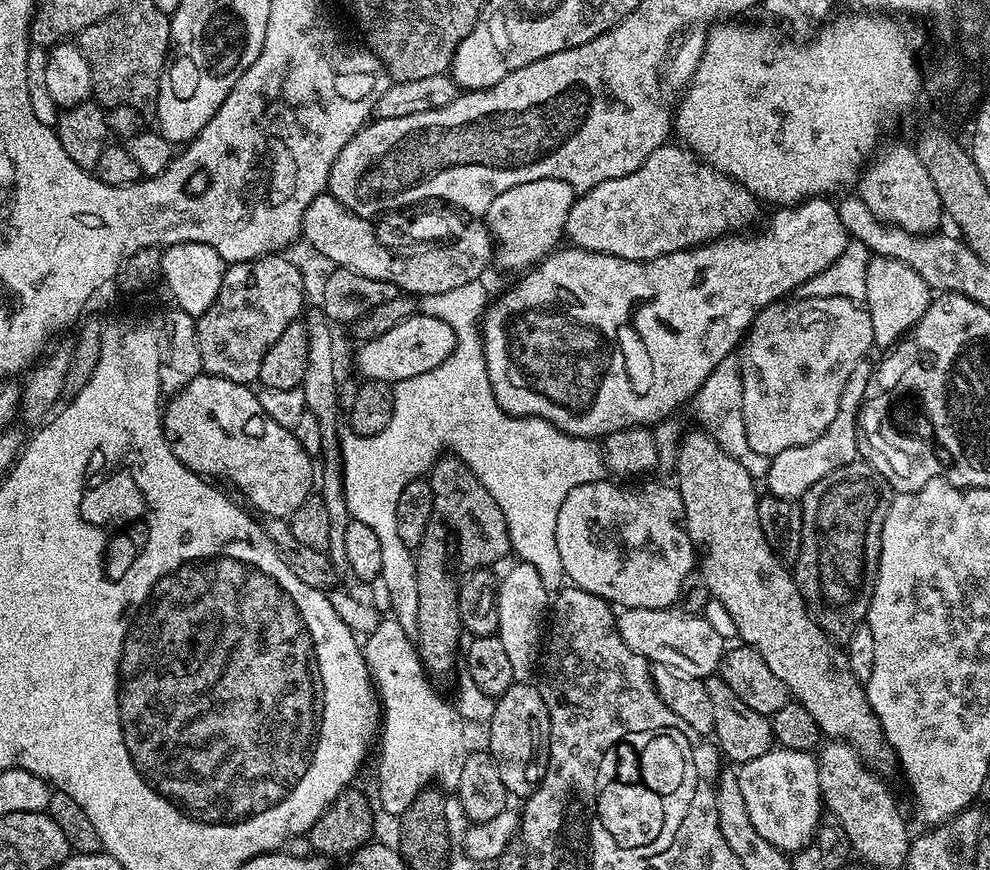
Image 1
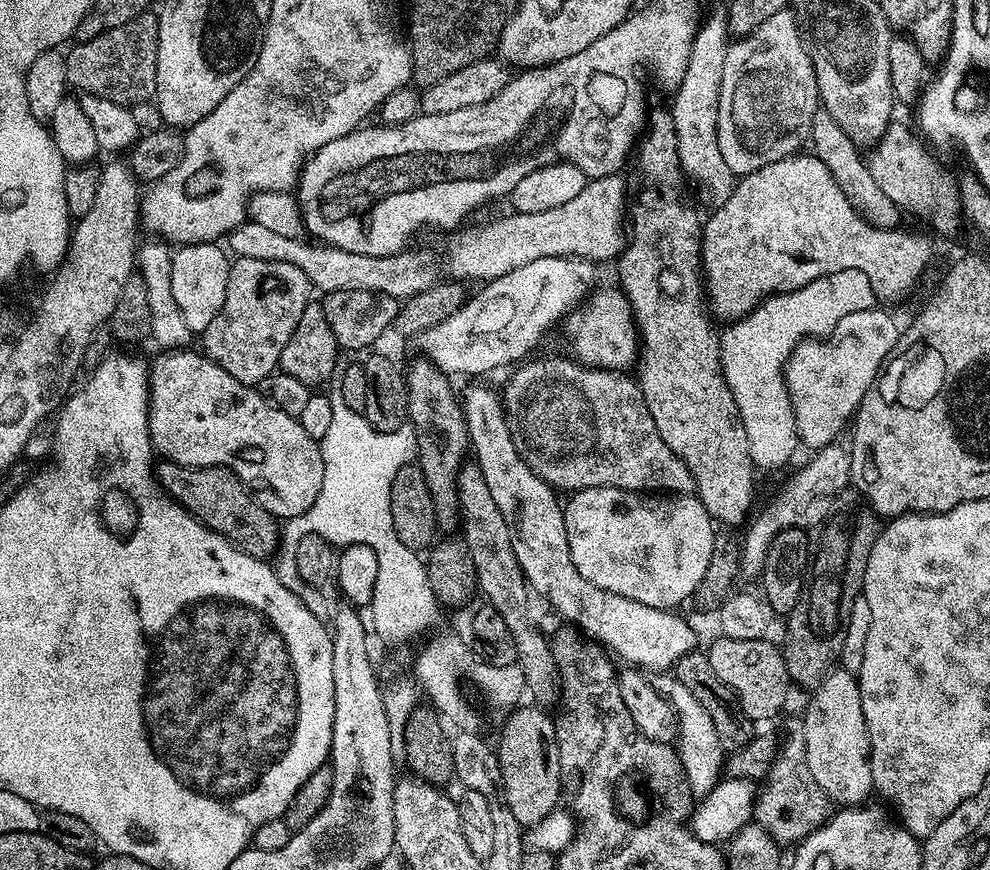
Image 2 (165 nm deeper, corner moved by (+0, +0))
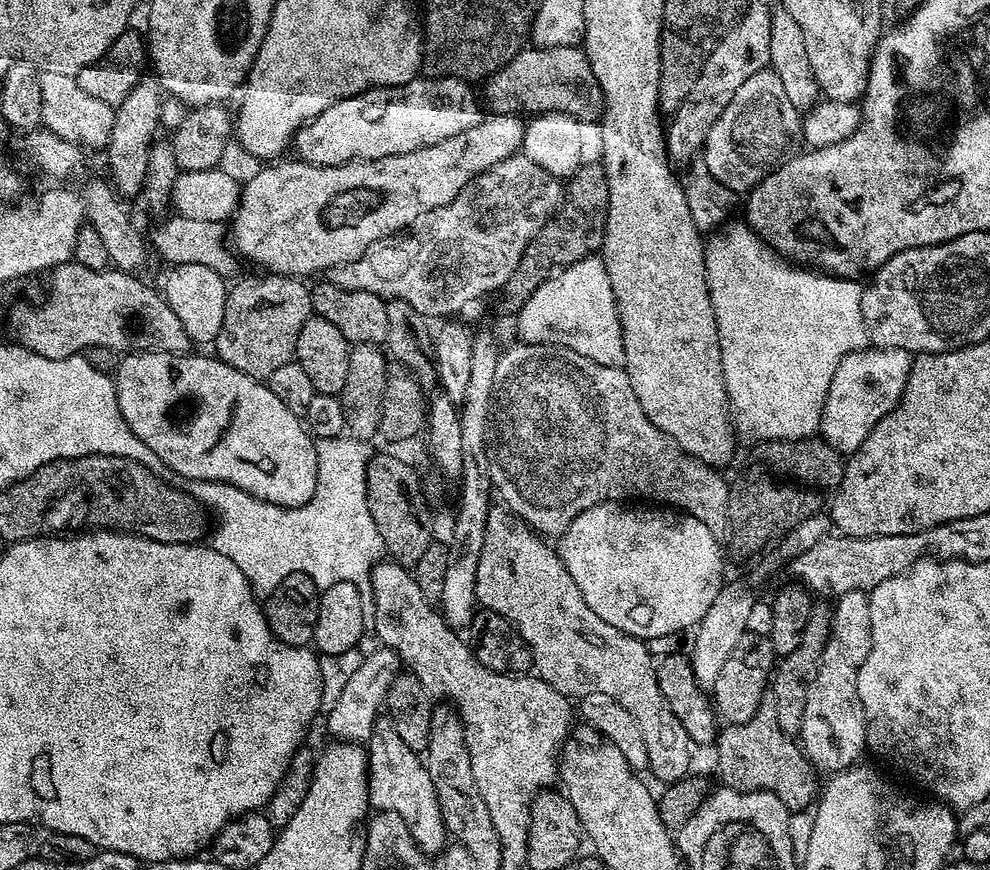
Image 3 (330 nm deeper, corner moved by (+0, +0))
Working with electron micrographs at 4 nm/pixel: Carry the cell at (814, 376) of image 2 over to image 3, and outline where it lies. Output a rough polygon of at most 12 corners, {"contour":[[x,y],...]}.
{"contour":[[865,346],[834,370],[819,435],[841,454],[896,409],[913,357]]}

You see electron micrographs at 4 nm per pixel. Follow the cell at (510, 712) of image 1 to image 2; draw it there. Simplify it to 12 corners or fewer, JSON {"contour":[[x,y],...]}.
{"contour":[[538,706],[507,713],[498,784],[519,824],[561,803],[556,727]]}

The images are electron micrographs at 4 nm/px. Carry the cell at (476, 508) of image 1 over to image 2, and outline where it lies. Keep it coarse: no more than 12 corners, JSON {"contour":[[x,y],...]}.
{"contour":[[406,369],[415,459],[436,527],[458,524],[456,476],[470,448],[453,381]]}

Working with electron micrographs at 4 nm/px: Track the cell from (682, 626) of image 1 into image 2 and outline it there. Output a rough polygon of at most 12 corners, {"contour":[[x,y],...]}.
{"contour":[[462,392],[527,587],[625,665],[671,669],[683,618],[586,582],[501,397]]}

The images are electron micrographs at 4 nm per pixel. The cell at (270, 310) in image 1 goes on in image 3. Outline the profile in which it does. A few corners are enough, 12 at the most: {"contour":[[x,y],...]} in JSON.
{"contour":[[303,279],[229,287],[214,352],[264,382],[313,315]]}

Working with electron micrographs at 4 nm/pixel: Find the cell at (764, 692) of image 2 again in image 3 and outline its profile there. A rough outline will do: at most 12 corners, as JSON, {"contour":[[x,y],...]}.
{"contour":[[769,637],[738,638],[710,699],[729,725],[750,722],[778,657]]}

